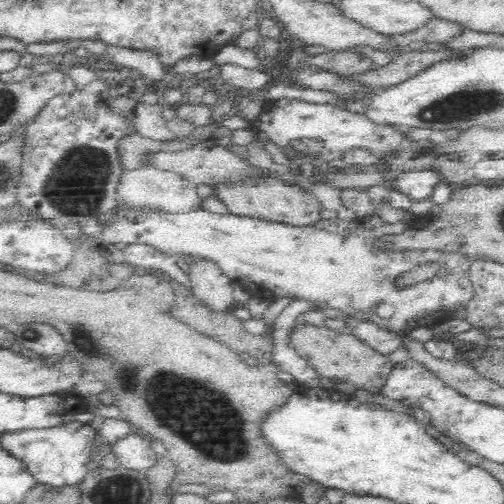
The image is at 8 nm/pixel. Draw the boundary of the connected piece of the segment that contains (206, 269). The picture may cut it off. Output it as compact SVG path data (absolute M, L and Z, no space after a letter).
M190 255L185 258L185 261L190 258L188 268L186 268L186 276L190 280L191 291L194 293L200 302L214 307L216 310L232 307L233 305L233 283L234 280L224 274L222 267L216 261L204 255Z

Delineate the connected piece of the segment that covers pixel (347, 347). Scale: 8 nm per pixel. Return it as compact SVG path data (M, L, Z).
M325 325L320 327L302 326L290 335L290 346L305 358L310 366L324 378L333 378L338 381L350 382L360 390L382 393L386 381L395 364L390 358L372 349L366 342L349 331L336 332Z

